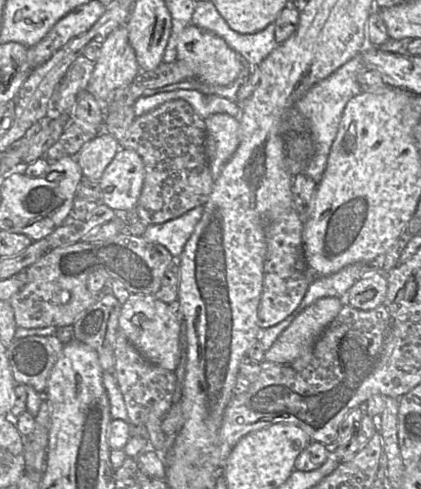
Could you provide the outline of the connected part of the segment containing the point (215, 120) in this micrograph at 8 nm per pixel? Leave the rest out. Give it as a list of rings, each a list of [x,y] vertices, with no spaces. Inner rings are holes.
[[[216,113],[205,119],[205,125],[205,153],[212,178],[216,180],[240,143],[240,122],[231,115]]]

